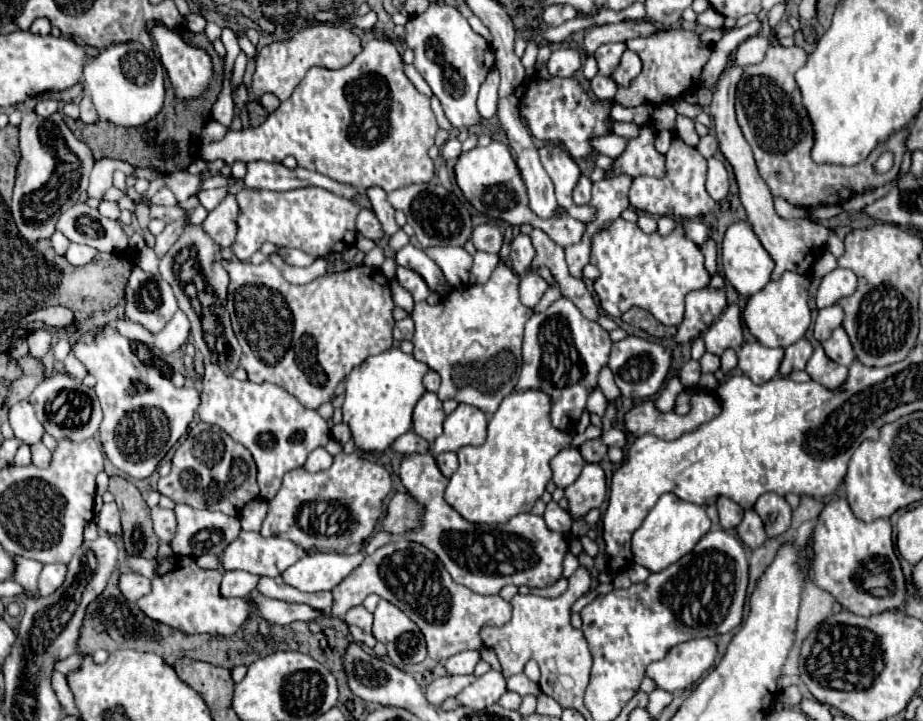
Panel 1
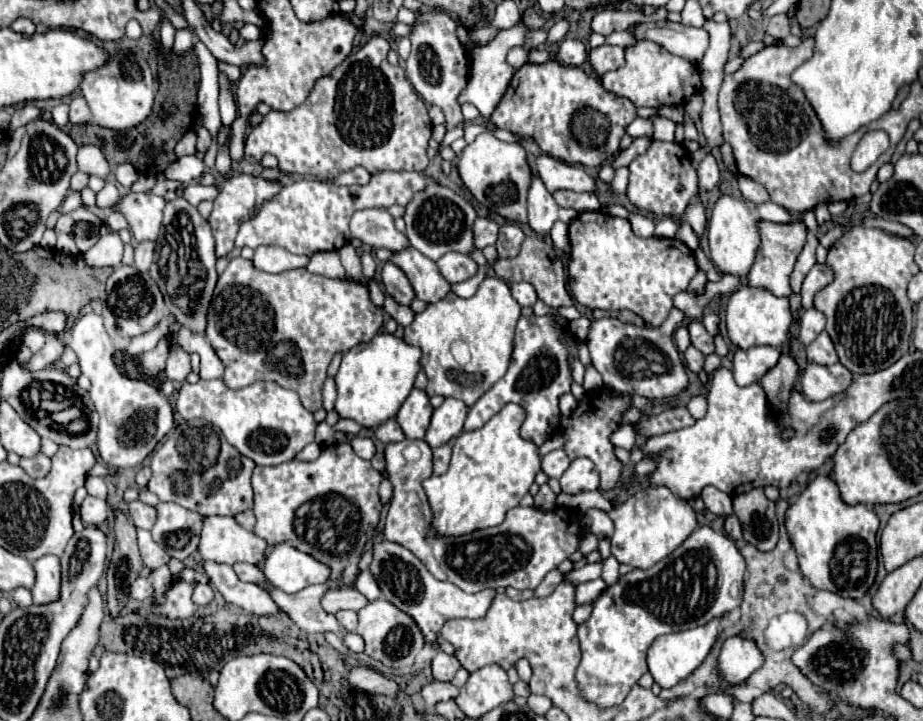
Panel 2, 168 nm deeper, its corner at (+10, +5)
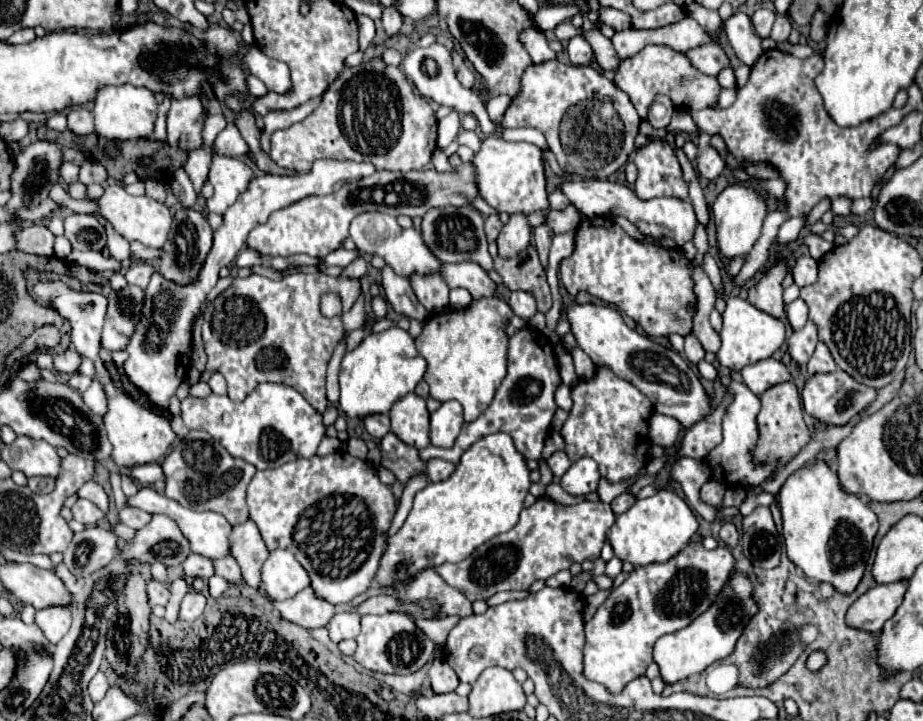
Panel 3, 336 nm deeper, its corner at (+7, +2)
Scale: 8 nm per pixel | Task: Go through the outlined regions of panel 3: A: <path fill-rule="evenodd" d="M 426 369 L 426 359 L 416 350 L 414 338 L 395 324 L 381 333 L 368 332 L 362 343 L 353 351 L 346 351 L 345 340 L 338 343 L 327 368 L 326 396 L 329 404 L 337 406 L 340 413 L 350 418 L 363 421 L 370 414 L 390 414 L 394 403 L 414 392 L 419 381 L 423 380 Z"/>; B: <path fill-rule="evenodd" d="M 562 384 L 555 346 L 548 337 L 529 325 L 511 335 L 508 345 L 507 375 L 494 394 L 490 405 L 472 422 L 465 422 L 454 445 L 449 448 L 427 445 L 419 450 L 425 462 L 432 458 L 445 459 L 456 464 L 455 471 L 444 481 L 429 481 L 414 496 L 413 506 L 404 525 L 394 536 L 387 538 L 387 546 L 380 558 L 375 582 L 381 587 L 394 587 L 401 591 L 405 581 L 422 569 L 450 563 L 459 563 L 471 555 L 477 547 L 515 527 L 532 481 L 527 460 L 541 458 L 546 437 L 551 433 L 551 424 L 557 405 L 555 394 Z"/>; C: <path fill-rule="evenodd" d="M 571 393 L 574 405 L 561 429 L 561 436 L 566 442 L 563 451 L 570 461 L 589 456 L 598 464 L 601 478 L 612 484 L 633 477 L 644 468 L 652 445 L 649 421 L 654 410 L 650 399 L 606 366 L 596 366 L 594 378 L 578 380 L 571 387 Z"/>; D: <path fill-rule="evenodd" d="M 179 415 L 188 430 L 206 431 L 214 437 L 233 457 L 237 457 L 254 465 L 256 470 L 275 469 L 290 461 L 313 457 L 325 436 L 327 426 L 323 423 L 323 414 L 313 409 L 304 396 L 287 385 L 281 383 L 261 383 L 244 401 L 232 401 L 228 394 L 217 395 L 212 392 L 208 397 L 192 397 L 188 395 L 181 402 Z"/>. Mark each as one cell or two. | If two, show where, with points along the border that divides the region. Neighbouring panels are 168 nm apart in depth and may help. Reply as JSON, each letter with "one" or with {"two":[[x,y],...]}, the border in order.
{"A":{"two":[[347,352],[340,361],[338,371],[339,395],[337,405]]},"B":{"two":[[527,459],[506,432],[497,430],[476,440],[456,464]]},"C":"one","D":"one"}

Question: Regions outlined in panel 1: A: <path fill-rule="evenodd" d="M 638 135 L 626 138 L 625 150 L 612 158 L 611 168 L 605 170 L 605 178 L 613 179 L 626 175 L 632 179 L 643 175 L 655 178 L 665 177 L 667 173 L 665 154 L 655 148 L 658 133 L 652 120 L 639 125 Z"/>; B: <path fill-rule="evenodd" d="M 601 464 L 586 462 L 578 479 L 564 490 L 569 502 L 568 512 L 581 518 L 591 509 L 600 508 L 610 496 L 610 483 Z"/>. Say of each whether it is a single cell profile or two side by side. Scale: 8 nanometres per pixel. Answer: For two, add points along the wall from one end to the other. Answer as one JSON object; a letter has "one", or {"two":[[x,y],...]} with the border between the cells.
{"A":"one","B":"one"}

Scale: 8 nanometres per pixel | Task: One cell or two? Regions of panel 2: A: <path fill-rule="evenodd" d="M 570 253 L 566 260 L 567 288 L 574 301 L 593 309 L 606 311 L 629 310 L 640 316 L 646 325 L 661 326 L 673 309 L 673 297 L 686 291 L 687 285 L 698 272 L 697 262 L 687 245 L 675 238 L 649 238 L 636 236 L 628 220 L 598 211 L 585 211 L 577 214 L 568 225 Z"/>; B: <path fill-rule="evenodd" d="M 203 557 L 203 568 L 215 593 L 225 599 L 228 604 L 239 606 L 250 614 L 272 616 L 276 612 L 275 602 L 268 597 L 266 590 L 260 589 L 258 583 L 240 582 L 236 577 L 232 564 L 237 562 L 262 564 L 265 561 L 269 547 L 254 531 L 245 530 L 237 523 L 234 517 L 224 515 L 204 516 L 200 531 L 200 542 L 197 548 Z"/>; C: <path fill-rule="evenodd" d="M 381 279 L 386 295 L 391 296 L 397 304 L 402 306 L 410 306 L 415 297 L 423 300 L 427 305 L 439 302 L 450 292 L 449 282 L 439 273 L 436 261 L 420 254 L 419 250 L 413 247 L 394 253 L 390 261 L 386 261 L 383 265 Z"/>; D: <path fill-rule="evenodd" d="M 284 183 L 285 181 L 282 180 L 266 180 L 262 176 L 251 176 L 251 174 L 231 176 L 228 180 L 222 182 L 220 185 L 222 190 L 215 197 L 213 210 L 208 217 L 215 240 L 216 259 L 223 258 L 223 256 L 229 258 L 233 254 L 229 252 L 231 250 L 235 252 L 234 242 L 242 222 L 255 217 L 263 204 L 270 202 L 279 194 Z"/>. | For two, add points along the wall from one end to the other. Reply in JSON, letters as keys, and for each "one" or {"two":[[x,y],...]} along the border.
{"A":"one","B":{"two":[[204,561],[211,559],[231,565]]},"C":{"two":[[389,261],[392,261],[406,276],[416,296]]},"D":"one"}

